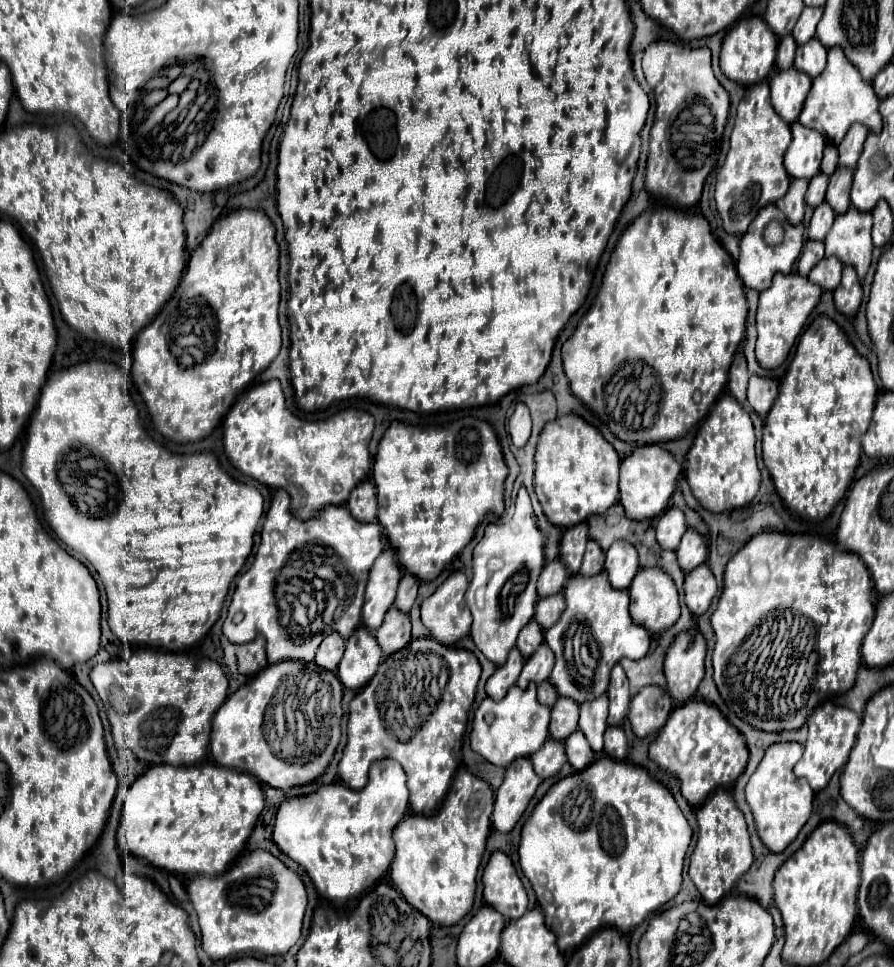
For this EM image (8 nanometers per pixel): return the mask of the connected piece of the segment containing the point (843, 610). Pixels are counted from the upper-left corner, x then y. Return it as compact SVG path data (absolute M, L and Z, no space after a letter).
M762 531L754 535L754 539L748 539L746 545L730 559L724 575L724 591L720 595L718 609L712 615L712 627L716 633L716 649L714 649L714 683L718 685L718 691L726 705L742 717L746 723L750 723L756 729L762 731L782 731L782 729L798 729L806 723L808 715L818 707L828 695L832 693L844 693L854 685L856 671L860 669L862 657L860 647L866 631L870 629L870 623L874 621L874 605L872 605L872 583L870 573L866 571L866 565L858 555L852 551L842 551L836 543L828 541L818 535L808 533L780 533L780 531Z

